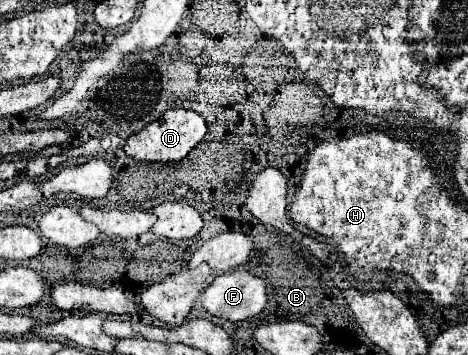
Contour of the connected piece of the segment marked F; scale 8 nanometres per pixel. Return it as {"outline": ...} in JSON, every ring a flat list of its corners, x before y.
{"outline":[[233,270,217,276,203,292,203,308,233,322,257,316,267,306,267,286,263,278]]}

